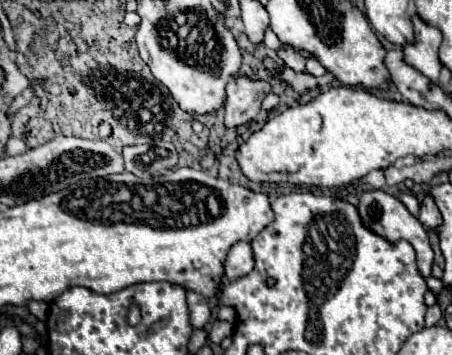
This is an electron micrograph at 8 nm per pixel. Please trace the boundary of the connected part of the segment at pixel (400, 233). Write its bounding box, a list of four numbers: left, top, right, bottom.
[358,191,434,279]

